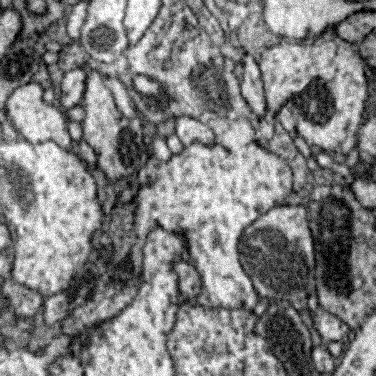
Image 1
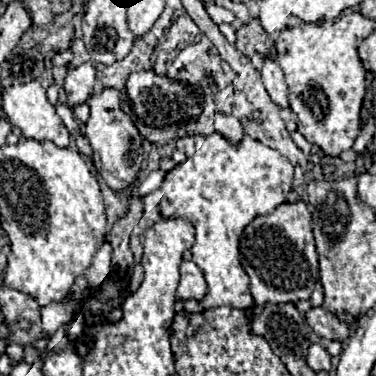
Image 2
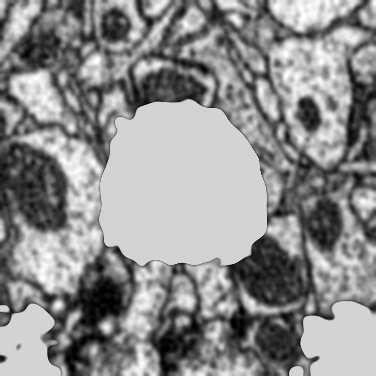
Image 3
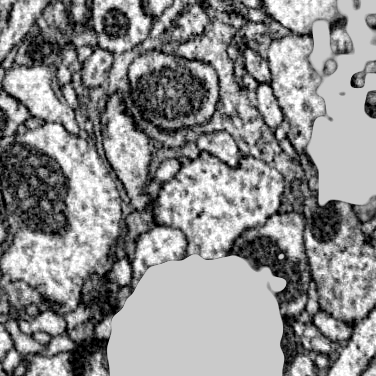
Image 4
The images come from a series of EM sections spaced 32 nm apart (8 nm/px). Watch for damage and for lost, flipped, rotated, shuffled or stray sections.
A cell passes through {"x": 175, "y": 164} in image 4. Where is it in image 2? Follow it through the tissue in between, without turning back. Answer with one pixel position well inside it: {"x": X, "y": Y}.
{"x": 155, "y": 181}

